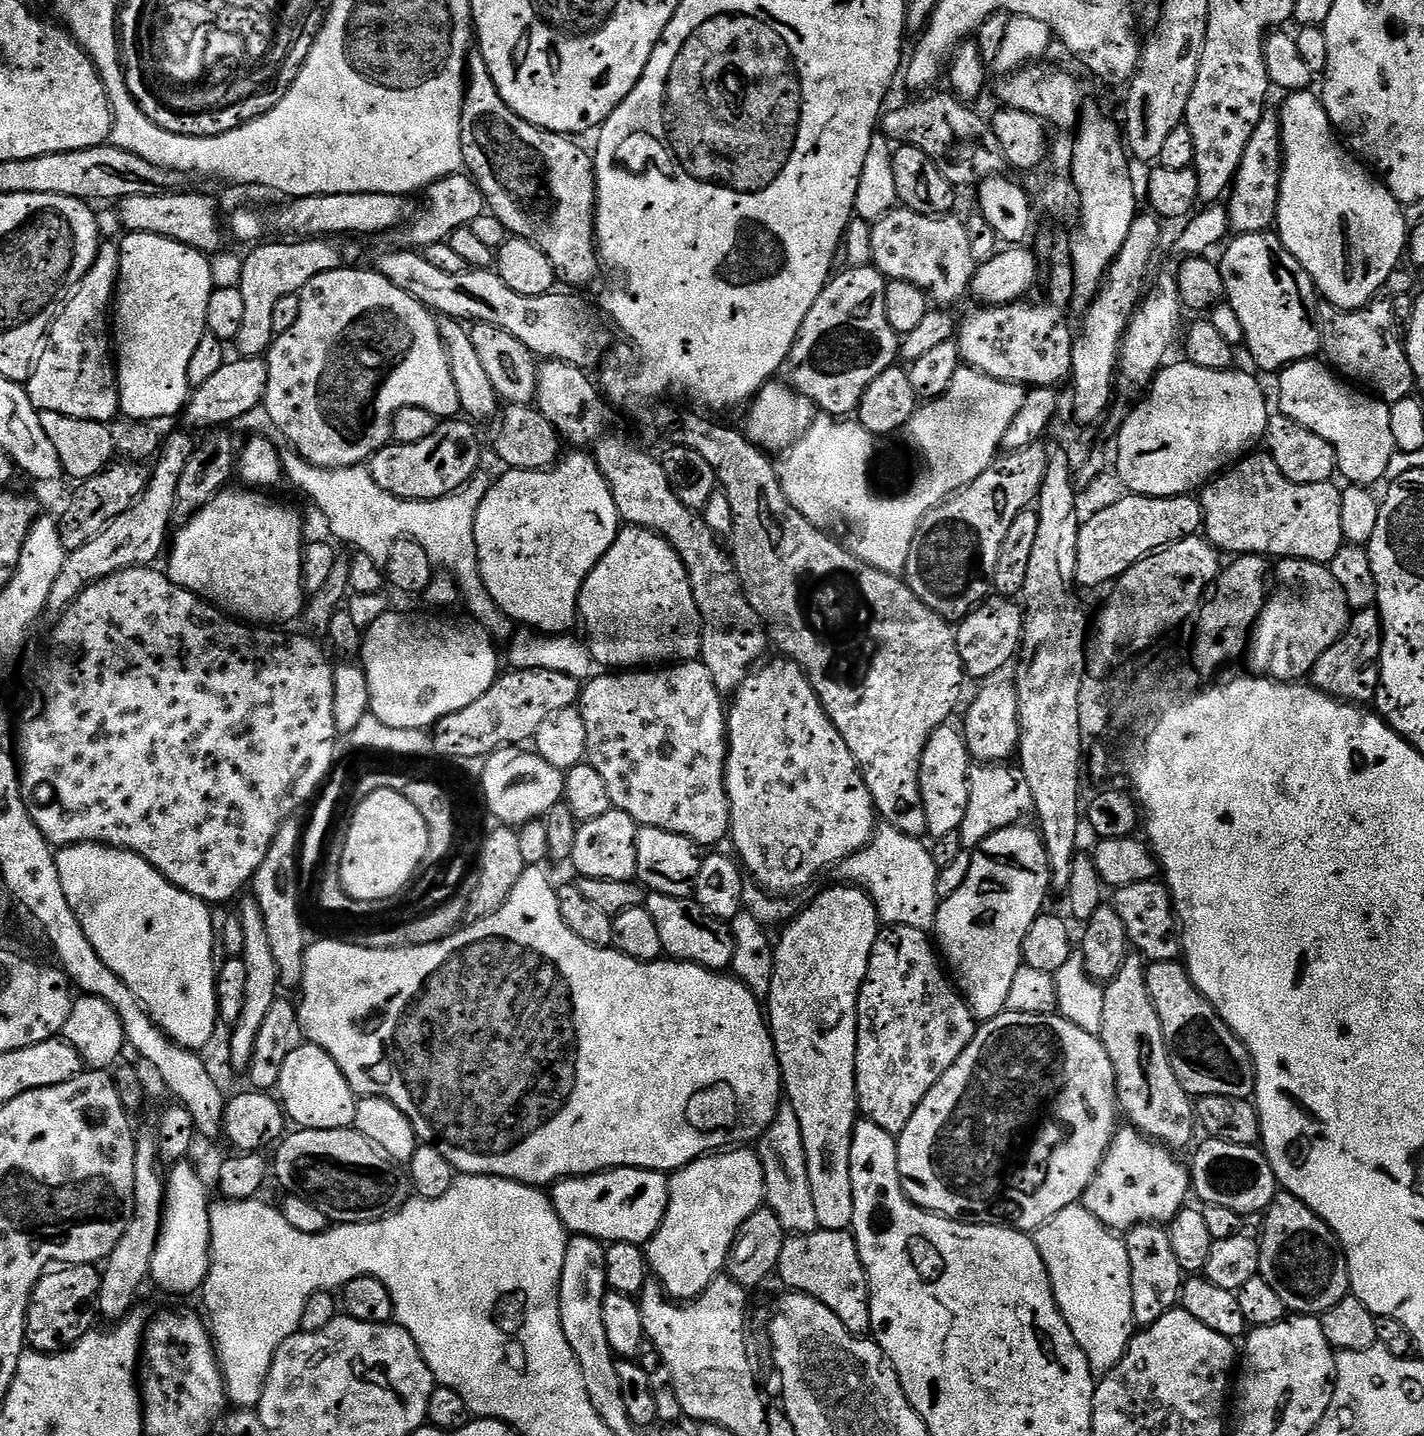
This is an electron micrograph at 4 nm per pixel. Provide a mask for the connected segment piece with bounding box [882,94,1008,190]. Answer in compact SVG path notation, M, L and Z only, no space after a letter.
M928 94L923 98L912 98L909 104L904 104L901 108L885 111L882 116L882 132L892 142L900 144L909 144L910 146L918 146L918 150L922 150L922 154L926 154L934 162L934 166L938 166L938 170L942 170L942 174L946 174L946 178L957 189L971 189L973 186L979 186L982 181L991 176L1001 175L1008 168L1006 158L1000 153L998 146L998 138L994 138L994 130L991 123L987 119L984 120L975 112L975 107L969 106L965 101L957 100L951 94L945 96L932 96L936 94Z

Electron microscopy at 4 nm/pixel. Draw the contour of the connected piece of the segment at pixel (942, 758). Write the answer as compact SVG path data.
M947 723L938 730L934 730L922 754L922 766L920 767L920 793L926 806L928 830L936 838L951 832L959 832L962 818L966 818L966 806L970 798L968 747L964 741L963 731L959 727L952 727L951 723Z

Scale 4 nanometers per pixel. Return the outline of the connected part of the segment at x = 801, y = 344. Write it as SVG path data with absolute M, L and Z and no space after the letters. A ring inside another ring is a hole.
M871 266L847 268L829 279L822 294L818 294L818 302L810 306L810 314L806 314L806 322L798 330L790 357L791 387L809 405L837 418L855 413L864 388L882 370L897 363L901 341L890 326L890 318L886 318L888 280Z

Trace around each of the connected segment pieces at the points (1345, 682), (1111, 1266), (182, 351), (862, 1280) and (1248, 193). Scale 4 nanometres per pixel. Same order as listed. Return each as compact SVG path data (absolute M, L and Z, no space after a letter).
M1375 607L1362 608L1351 613L1348 629L1318 658L1312 667L1310 680L1327 696L1335 696L1341 702L1351 702L1357 706L1367 705L1367 700L1377 699L1381 691L1380 659L1384 649L1384 623Z
M1080 1202L1066 1206L1066 1210L1058 1210L1058 1214L1054 1214L1054 1218L1050 1218L1050 1222L1046 1222L1042 1227L1036 1229L1034 1239L1038 1246L1038 1254L1042 1254L1042 1262L1046 1262L1046 1270L1050 1274L1054 1296L1060 1307L1060 1313L1066 1318L1066 1326L1070 1326L1070 1334L1074 1334L1074 1342L1078 1342L1078 1346L1082 1346L1082 1354L1086 1354L1086 1362L1090 1362L1092 1375L1103 1378L1110 1370L1114 1370L1114 1366L1118 1366L1118 1362L1122 1362L1122 1358L1128 1353L1128 1343L1132 1341L1134 1335L1134 1298L1130 1286L1130 1258L1126 1254L1123 1239L1113 1229L1098 1222L1098 1218L1094 1218L1094 1214L1090 1214L1090 1210L1086 1210L1083 1203Z
M130 232L119 245L114 359L120 378L120 411L130 420L179 417L190 395L190 357L206 334L206 302L213 289L211 259L158 234Z
M817 1230L808 1235L789 1235L782 1246L775 1271L785 1289L801 1292L834 1310L838 1322L850 1330L852 1336L867 1337L872 1330L870 1318L870 1290L862 1258L858 1254L856 1237L851 1231Z
M1266 114L1258 122L1246 146L1246 154L1242 154L1236 179L1232 181L1226 207L1228 227L1236 236L1267 232L1276 222L1276 211L1280 205L1280 181L1284 179L1284 146L1281 121L1273 116Z

